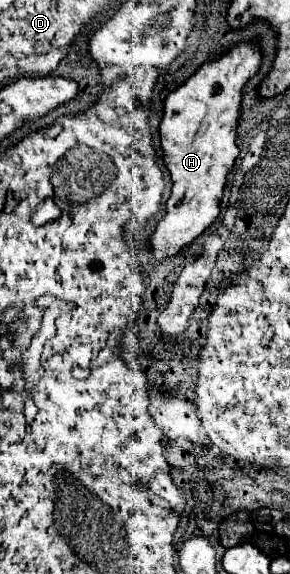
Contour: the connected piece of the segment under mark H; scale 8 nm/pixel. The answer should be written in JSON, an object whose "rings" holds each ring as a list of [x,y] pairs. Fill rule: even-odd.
{"rings":[[[257,43],[233,47],[221,59],[201,65],[193,77],[167,95],[159,125],[159,139],[163,163],[171,173],[173,187],[167,201],[167,213],[147,241],[155,261],[175,257],[217,219],[225,177],[239,155],[235,131],[241,115],[241,89],[245,81],[259,71],[259,63],[261,53]],[[215,85],[219,87],[219,93],[213,93]]]}

